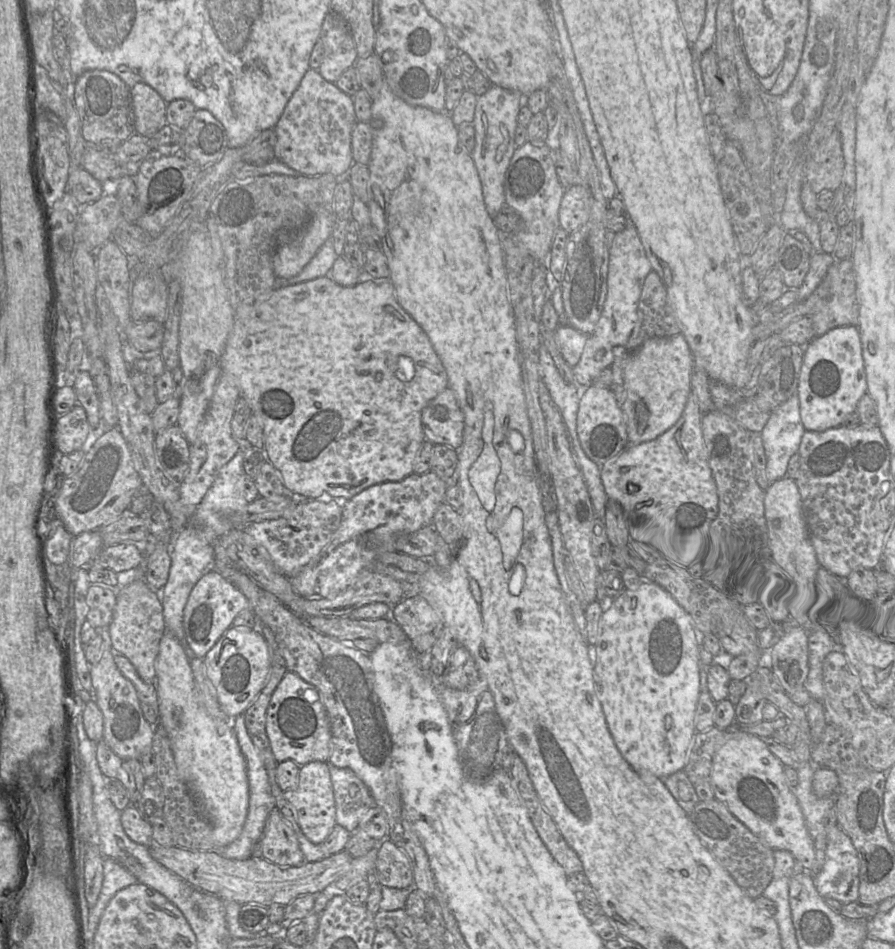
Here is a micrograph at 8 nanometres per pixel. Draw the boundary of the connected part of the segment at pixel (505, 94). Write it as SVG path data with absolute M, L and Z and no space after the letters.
M491 85L482 95L477 97L476 108L472 125L475 128L475 147L471 152L472 159L477 168L482 185L483 199L489 215L494 218L498 212L506 205L504 181L510 160L516 150L515 131L518 126L517 117L525 97L520 93Z

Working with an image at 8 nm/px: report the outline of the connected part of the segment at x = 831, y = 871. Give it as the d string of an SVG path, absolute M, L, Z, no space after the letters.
M840 826L828 832L825 861L813 878L822 898L832 898L843 905L859 899L858 855L851 839Z

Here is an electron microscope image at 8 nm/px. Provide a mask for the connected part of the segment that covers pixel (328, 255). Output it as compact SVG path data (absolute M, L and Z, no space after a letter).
M331 235L299 274L291 278L277 277L274 289L277 290L283 287L296 285L330 275L331 269L337 257Z

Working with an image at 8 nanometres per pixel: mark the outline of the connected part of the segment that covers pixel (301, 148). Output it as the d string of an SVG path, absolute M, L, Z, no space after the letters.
M308 68L274 127L277 137L275 158L301 175L332 174L338 179L348 177L354 163L351 139L356 122L353 98L337 88L335 83L326 81L317 70Z

